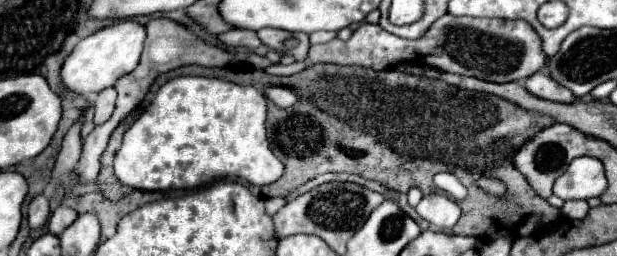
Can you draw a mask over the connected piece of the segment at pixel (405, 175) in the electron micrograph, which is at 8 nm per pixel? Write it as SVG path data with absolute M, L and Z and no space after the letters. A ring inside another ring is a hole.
M190 65L157 77L150 92L157 92L174 77L200 75L200 72L202 76L220 77L238 85L256 85L260 91L268 85L286 85L294 91L300 89L300 99L290 109L280 109L268 101L268 141L272 153L284 163L284 175L272 185L250 187L262 199L286 197L298 185L326 171L366 171L366 179L380 181L388 189L408 193L408 189L418 187L424 195L430 195L436 191L432 177L440 171L450 171L462 179L466 189L470 183L476 185L474 181L480 179L482 173L502 183L514 183L514 197L494 197L480 189L468 189L468 197L460 201L462 217L458 227L452 229L454 233L466 235L466 231L476 231L474 237L482 239L490 229L498 229L494 231L494 239L498 235L516 239L518 229L530 219L530 215L542 215L538 231L552 227L562 215L560 209L548 205L546 199L534 193L526 177L514 169L512 163L518 149L538 131L550 127L554 119L522 111L516 103L498 99L498 95L464 91L442 79L430 79L424 75L416 77L398 69L372 71L342 65L312 65L292 77L272 77L258 69L232 71ZM190 67L202 68L203 72L201 69L194 72ZM348 151L362 151L364 155L354 157L348 155Z

